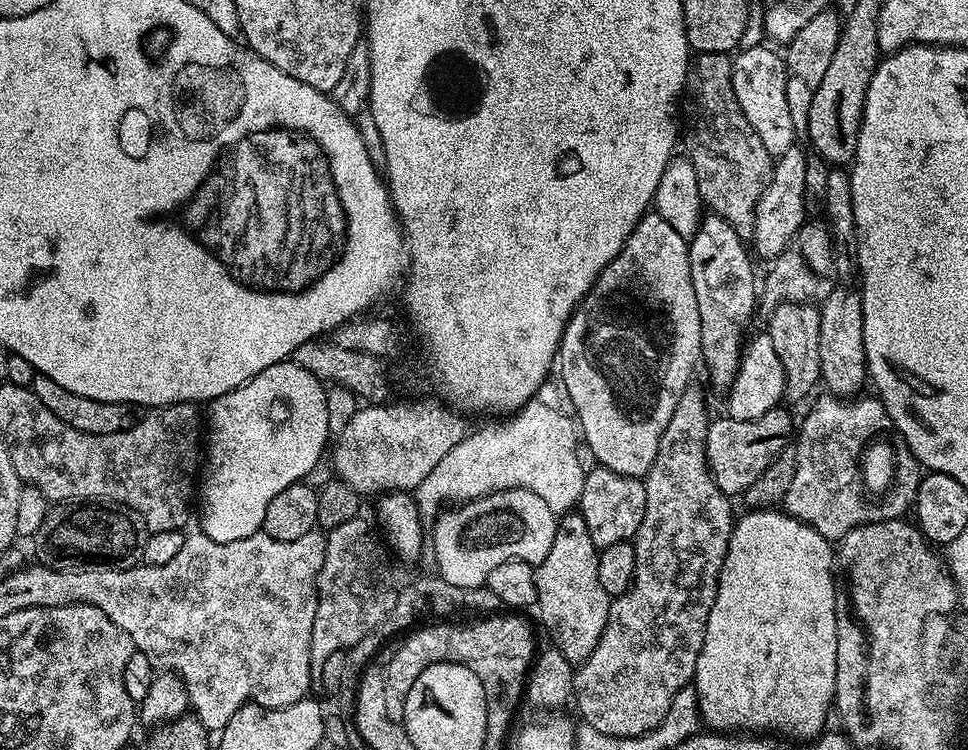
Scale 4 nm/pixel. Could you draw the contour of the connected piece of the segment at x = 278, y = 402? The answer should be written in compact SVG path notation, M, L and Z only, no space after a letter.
M285 362L283 364L275 364L270 366L266 370L262 370L257 374L256 377L252 380L247 380L242 386L238 386L234 390L230 390L226 394L222 394L217 398L217 400L211 401L210 407L212 408L209 412L206 412L206 464L208 460L208 473L203 473L202 476L202 492L204 488L204 505L199 505L198 516L200 512L200 524L198 524L199 531L205 532L210 538L214 538L214 542L238 542L238 538L250 538L255 532L261 531L264 527L264 519L266 518L266 506L270 506L270 498L274 498L274 494L278 494L281 490L284 489L285 482L274 482L272 479L276 476L285 476L289 481L296 482L301 478L307 477L310 469L310 461L308 459L312 456L312 428L320 428L320 430L327 429L327 394L325 385L317 377L314 376L309 370L304 370L300 366L296 366L291 362Z

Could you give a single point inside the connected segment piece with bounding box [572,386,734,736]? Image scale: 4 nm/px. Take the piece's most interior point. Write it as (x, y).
(654, 631)

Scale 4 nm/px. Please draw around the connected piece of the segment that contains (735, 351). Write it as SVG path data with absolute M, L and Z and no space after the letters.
M715 214L701 215L698 230L688 240L688 257L690 278L694 282L694 298L698 298L698 318L702 322L702 364L703 367L708 367L708 376L712 379L713 386L727 389L740 369L740 357L746 347L744 331L748 328L748 319L756 310L756 296L758 300L758 276L756 280L756 272L752 269L753 257L749 245L736 233L734 226L730 226L726 218Z

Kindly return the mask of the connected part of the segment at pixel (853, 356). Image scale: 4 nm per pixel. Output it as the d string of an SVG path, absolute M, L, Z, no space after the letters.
M836 286L819 305L820 310L820 378L833 396L852 398L866 384L868 359L864 353L864 327L860 293L855 287Z

